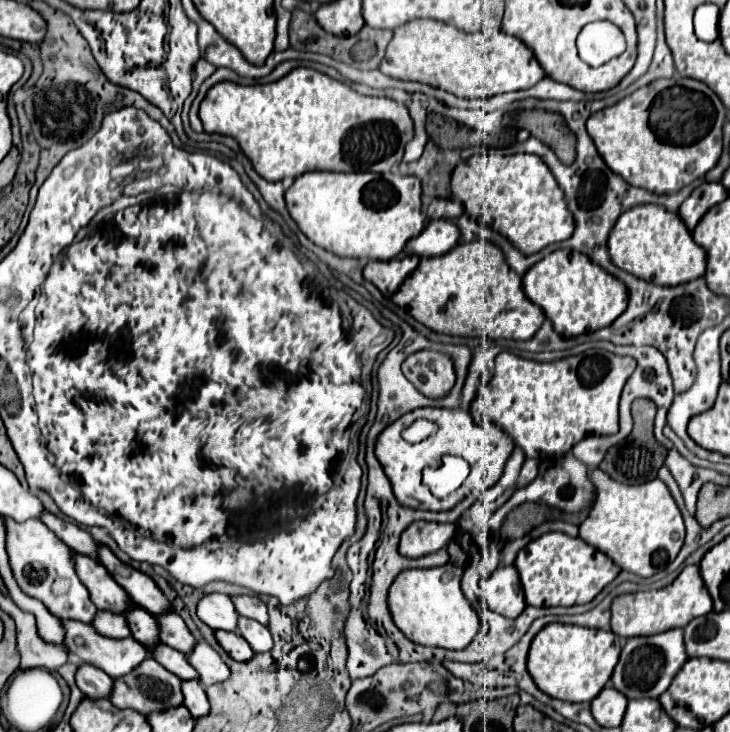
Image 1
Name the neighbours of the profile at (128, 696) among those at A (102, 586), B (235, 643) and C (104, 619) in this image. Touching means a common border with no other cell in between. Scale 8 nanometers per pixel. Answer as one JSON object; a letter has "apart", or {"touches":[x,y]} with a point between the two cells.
{"A":"apart","B":"apart","C":"apart"}

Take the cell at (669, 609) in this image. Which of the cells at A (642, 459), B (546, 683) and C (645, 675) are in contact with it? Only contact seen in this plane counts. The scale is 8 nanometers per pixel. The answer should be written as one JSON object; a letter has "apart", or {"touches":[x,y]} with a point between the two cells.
{"A":"apart","B":{"touches":[615,634]},"C":{"touches":[653,634]}}

